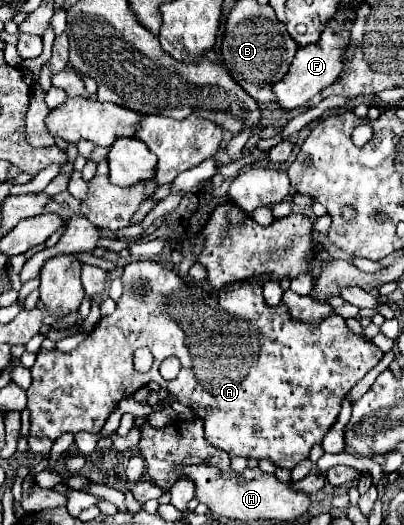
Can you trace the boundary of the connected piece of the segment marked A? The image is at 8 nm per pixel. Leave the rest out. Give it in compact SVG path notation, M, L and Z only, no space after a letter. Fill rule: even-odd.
M139 260L139 262L131 262L123 268L123 274L121 274L121 280L123 280L123 296L119 298L117 302L117 310L105 318L101 318L95 326L95 330L89 334L89 338L77 346L77 350L73 352L61 352L61 350L45 350L41 348L37 352L37 362L35 366L31 368L31 376L33 376L33 384L29 386L27 390L27 408L31 412L31 436L39 436L39 438L49 438L49 440L57 440L61 434L65 432L71 432L71 434L77 434L77 432L89 432L89 434L99 434L105 420L109 418L109 414L115 410L117 402L125 396L131 396L135 390L143 388L147 382L157 382L161 388L165 388L169 394L175 396L177 402L185 404L185 406L191 406L195 408L197 416L201 416L205 420L205 440L227 452L231 458L233 456L243 456L243 458L257 458L257 460L271 460L273 464L277 464L279 468L295 468L301 460L305 460L309 456L309 450L313 444L319 444L323 440L323 436L329 432L329 428L335 424L337 420L337 414L341 410L341 400L343 396L371 370L375 368L381 358L383 358L383 352L373 344L373 342L365 342L361 338L357 338L345 324L345 318L343 316L329 316L325 318L321 324L317 326L311 326L311 324L303 324L303 322L295 322L291 320L287 308L283 304L279 304L277 308L269 308L265 304L265 298L263 298L263 290L257 282L243 282L239 286L233 286L233 288L225 288L225 290L213 290L213 288L205 288L205 286L189 286L185 284L175 272L167 270L163 264L155 262L155 260ZM137 348L149 348L153 352L153 368L147 372L147 374L141 374L135 370L133 366L133 352ZM167 356L177 356L181 360L181 372L175 380L167 382L159 376L159 364L167 358Z

